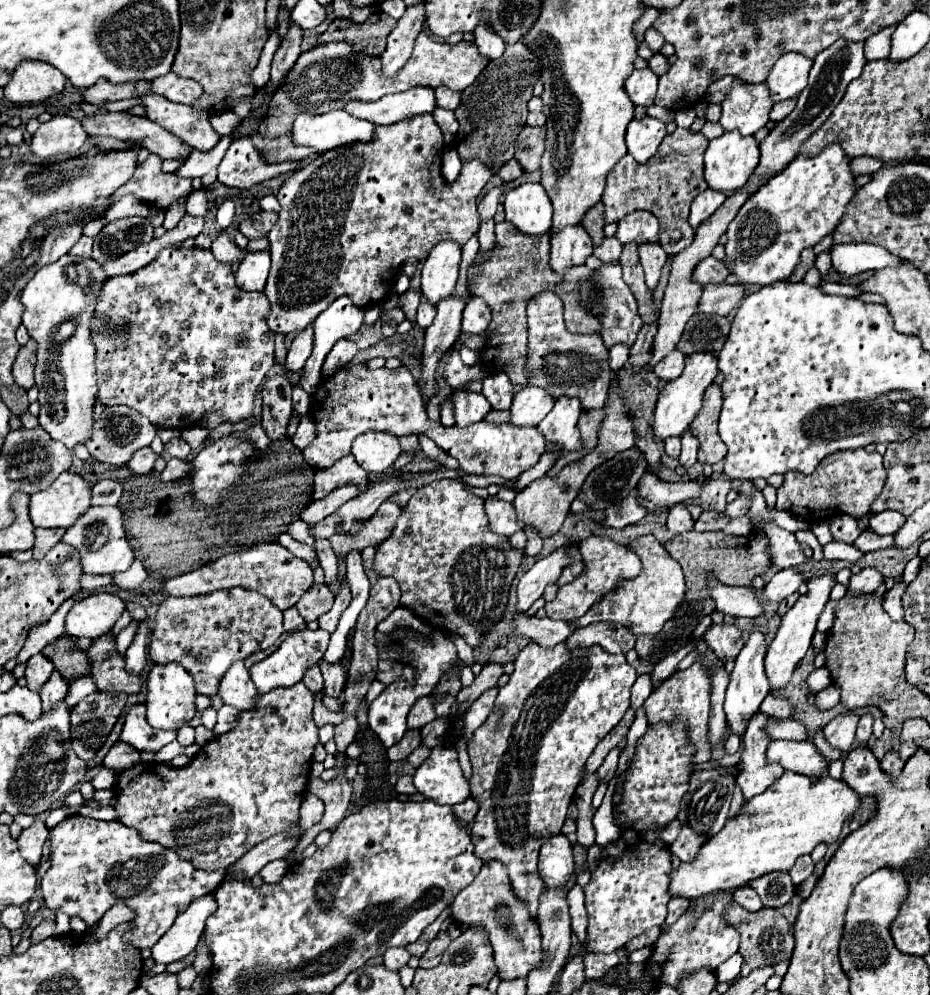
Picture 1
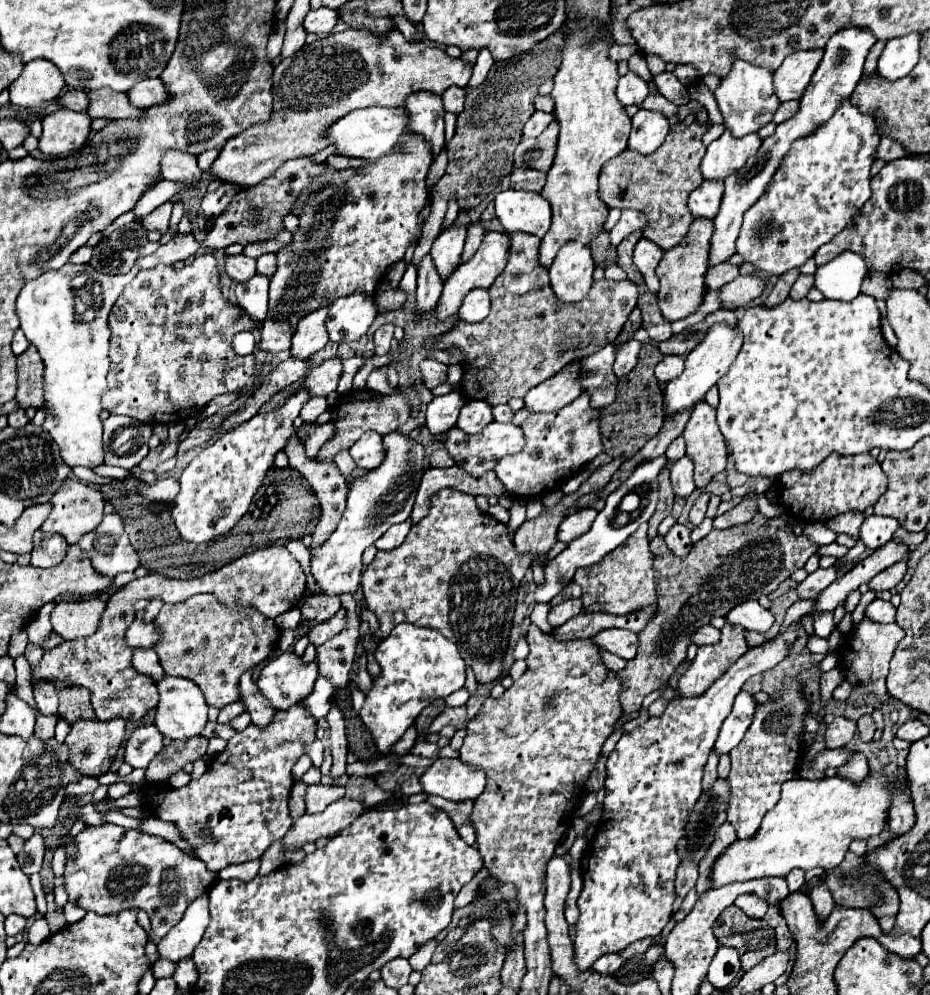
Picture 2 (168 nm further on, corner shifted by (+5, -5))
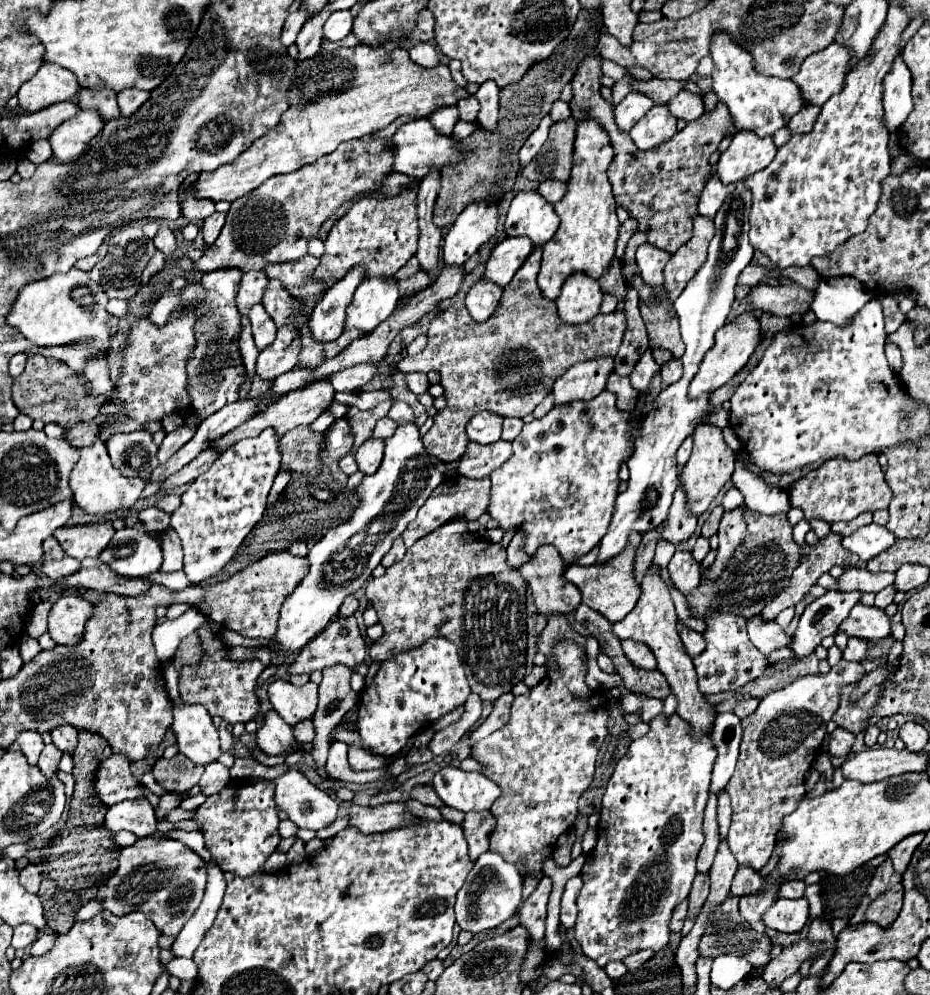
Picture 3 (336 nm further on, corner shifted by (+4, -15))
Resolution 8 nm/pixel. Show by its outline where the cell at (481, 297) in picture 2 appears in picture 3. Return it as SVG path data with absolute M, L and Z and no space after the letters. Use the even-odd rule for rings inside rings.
M479 279L467 293L465 305L475 321L485 321L489 315L497 309L499 299L501 299L503 287L497 283L491 283L489 279Z

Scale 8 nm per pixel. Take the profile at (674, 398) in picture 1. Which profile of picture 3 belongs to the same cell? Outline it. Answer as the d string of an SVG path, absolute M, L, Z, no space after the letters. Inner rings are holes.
M743 311L741 315L737 315L733 321L725 323L717 335L715 335L715 347L705 355L699 373L695 375L691 387L689 387L689 395L701 395L703 391L713 391L717 387L721 387L723 383L727 383L733 375L737 375L749 361L751 353L755 351L757 343L761 339L761 325L759 325L759 317L755 315L755 311Z

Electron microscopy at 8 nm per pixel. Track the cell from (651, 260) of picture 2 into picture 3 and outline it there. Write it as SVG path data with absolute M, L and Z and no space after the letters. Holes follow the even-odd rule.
M643 243L637 249L637 265L639 265L643 281L647 285L651 285L651 287L663 285L663 267L669 261L669 257L671 257L671 253L663 251L659 247L653 247L651 243Z

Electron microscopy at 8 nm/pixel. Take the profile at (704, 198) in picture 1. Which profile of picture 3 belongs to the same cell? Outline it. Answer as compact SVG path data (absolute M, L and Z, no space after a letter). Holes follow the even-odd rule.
M713 175L703 193L701 193L701 199L699 199L699 213L705 215L705 217L711 217L719 211L719 207L723 205L723 201L731 195L731 191L735 189L735 185L725 185L721 183L721 179L717 175Z

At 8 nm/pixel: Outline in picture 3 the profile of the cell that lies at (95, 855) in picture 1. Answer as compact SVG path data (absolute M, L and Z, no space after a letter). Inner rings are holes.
M155 835L139 839L133 847L121 849L119 869L99 885L97 899L103 903L103 909L113 911L119 917L131 911L143 911L155 923L155 927L159 927L159 931L163 931L165 935L177 935L183 929L183 925L191 919L193 911L199 907L205 893L205 883L207 883L205 861L193 849L175 839Z

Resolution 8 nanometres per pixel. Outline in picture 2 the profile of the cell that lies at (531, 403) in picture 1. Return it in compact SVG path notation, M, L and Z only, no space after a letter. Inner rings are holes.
M570 363L554 377L530 389L524 397L524 409L530 413L554 413L574 401L580 393L582 389L578 389L578 377L574 377L574 363Z

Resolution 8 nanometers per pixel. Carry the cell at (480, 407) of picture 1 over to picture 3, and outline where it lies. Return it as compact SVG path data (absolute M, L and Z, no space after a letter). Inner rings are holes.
M483 411L483 413L477 413L467 423L467 435L475 443L489 445L489 443L495 443L501 439L501 425L503 425L501 415L495 415L491 411Z

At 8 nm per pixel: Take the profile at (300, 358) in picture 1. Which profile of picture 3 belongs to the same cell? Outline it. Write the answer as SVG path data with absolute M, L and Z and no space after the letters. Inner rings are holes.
M351 267L351 271L339 279L329 291L327 295L323 295L323 299L315 305L309 327L311 327L311 335L313 339L319 341L335 341L343 329L345 329L345 309L353 299L355 289L359 287L359 283L365 279L363 267Z

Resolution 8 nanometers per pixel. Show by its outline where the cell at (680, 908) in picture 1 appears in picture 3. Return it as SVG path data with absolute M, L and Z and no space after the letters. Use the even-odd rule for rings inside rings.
M697 873L693 889L691 889L689 895L689 911L687 911L687 919L685 919L685 925L681 929L681 935L687 935L691 931L693 923L695 923L695 919L697 919L705 899L707 899L707 895L709 895L709 885L711 885L709 883L709 875Z

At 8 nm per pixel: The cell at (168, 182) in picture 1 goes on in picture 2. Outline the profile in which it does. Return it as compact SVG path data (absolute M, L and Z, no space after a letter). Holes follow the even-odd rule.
M166 201L160 207L156 207L148 217L144 217L142 219L142 225L146 229L158 229L160 233L166 233L168 231L170 213L172 213L172 201Z

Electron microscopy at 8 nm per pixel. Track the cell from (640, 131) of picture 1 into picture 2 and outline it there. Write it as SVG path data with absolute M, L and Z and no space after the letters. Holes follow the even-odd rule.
M640 109L632 117L632 133L628 139L628 149L642 155L654 153L668 135L668 119L662 113Z

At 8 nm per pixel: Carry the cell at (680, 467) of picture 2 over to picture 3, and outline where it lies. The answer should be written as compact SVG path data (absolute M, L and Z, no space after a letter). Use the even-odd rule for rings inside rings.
M679 485L679 489L675 491L675 499L669 509L669 515L665 519L661 537L673 545L679 545L687 541L695 533L695 529L697 529L697 519L687 511L687 495Z

